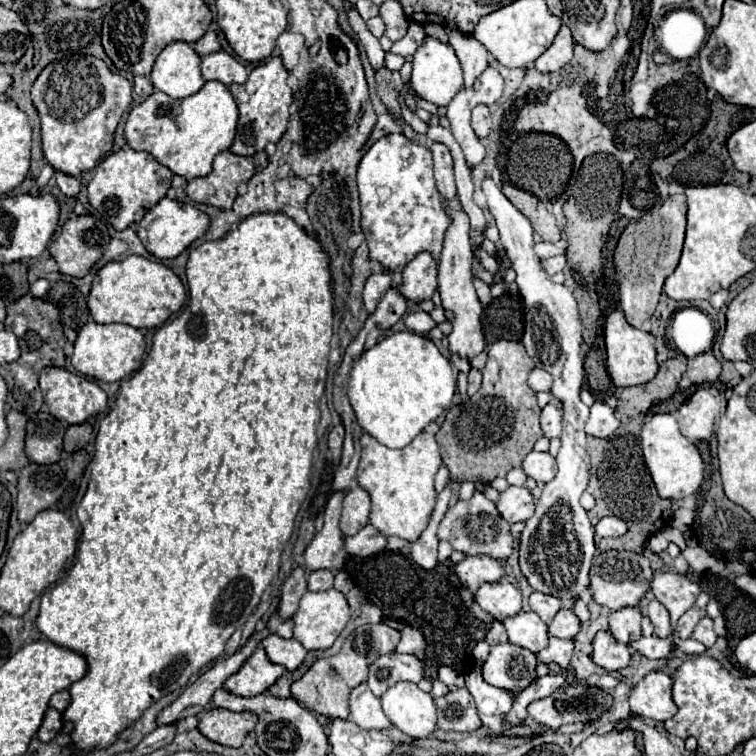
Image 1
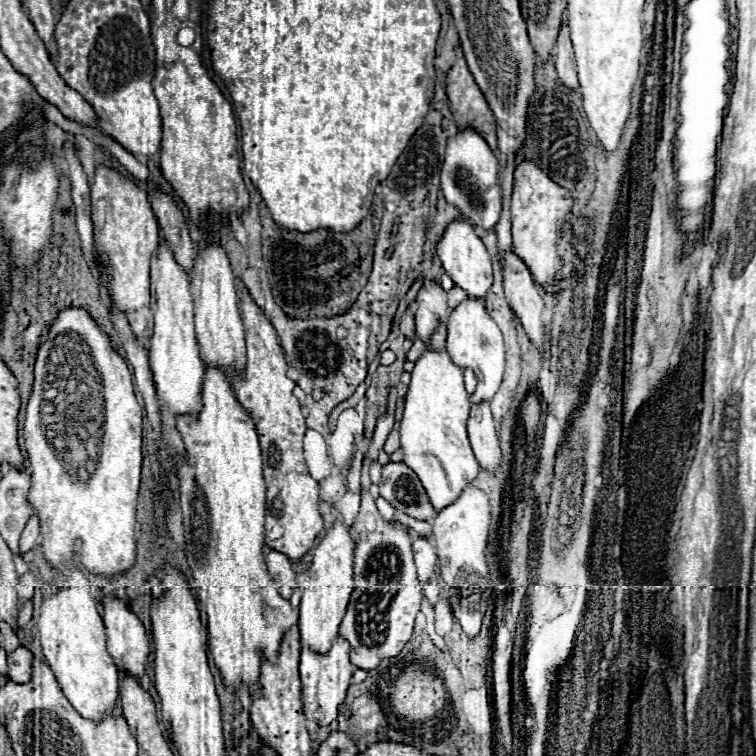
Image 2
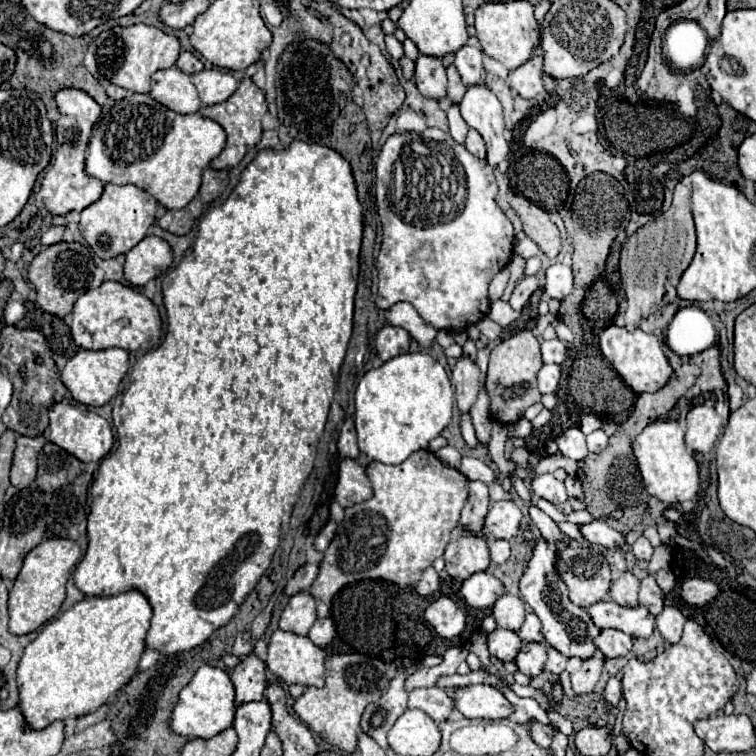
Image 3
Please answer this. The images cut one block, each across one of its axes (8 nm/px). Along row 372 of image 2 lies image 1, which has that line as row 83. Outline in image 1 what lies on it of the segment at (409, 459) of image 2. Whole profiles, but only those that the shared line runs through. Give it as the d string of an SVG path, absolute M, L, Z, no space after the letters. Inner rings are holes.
M428 36L424 44L414 54L414 68L412 68L412 88L414 92L434 106L448 106L454 94L462 88L462 68L450 44L442 44L440 40Z

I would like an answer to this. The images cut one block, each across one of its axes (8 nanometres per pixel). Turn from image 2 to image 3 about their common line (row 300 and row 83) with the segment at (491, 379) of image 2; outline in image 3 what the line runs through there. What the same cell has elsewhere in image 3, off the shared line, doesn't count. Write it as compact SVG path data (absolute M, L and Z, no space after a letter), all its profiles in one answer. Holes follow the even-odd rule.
M462 46L458 52L456 52L456 70L464 82L464 86L476 86L476 84L482 84L482 70L484 70L484 52L480 48L474 48L474 46Z

